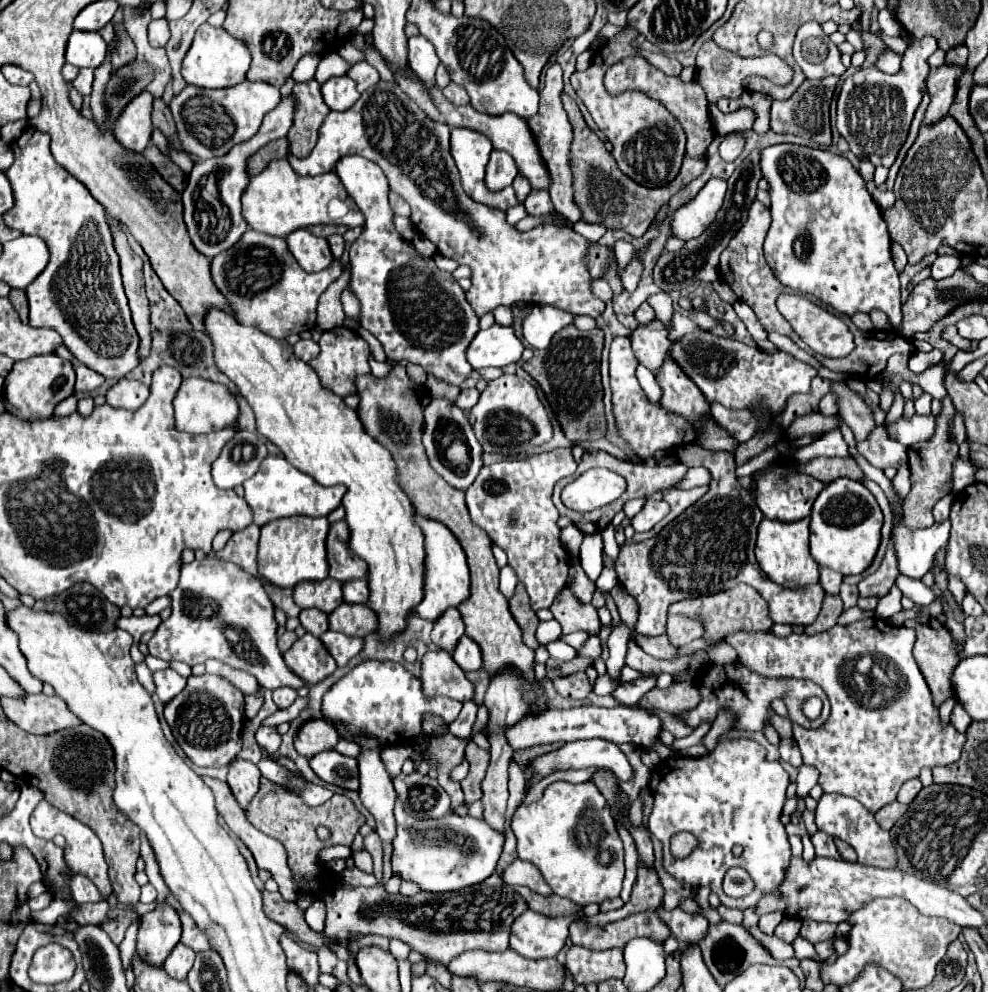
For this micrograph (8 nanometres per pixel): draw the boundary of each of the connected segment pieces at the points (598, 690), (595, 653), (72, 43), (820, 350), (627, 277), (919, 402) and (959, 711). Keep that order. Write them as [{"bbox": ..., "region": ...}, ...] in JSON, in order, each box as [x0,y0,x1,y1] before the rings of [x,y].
[{"bbox":[593,673,617,696],"region":[[[605,673],[604,675],[597,677],[593,692],[600,696],[609,695],[612,694],[616,687],[617,682],[613,682],[609,675]]]},{"bbox":[577,636,601,664],"region":[[[591,636],[587,642],[585,642],[585,646],[581,646],[581,652],[577,652],[577,656],[581,656],[581,658],[589,658],[591,660],[591,664],[597,660],[597,658],[601,658],[601,640],[599,640],[599,636]]]},{"bbox":[65,30,107,68],"region":[[[73,30],[67,42],[65,58],[77,68],[97,68],[107,52],[105,40],[97,32]]]},{"bbox":[777,294,853,358],"region":[[[781,294],[777,298],[777,308],[791,322],[801,340],[813,348],[813,352],[829,358],[843,358],[853,350],[853,334],[849,332],[849,328],[837,316],[829,314],[810,300],[797,294]]]},{"bbox":[621,256,643,292],"region":[[[633,256],[631,262],[625,266],[625,270],[621,272],[623,288],[625,288],[627,292],[633,292],[633,290],[639,286],[641,274],[643,274],[643,262],[641,262],[641,256]]]},{"bbox":[914,393,932,415],"region":[[[923,393],[914,403],[914,408],[919,415],[928,415],[931,413],[932,396]]]},{"bbox":[951,702,971,732],"region":[[[959,702],[955,704],[955,708],[953,708],[953,712],[951,712],[951,724],[953,724],[953,728],[957,728],[957,732],[965,732],[967,726],[971,724],[969,714],[965,712],[965,708],[961,708]]]}]

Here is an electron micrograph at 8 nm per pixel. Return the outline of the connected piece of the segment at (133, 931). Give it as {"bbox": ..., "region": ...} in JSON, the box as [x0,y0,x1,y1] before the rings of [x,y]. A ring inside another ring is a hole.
{"bbox":[119,920,140,968],"region":[[[135,920],[135,922],[129,926],[129,930],[126,931],[123,942],[119,944],[119,952],[121,952],[121,960],[123,960],[125,968],[129,966],[131,958],[135,956],[135,938],[137,938],[139,923],[140,920]]]}

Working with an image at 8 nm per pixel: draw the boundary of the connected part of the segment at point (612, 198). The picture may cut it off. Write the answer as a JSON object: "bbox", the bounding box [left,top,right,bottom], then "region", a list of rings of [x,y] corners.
{"bbox":[561,92,705,238],"region":[[[561,92],[561,100],[563,100],[563,108],[569,116],[569,122],[573,124],[573,144],[571,144],[569,162],[573,164],[573,188],[575,188],[575,196],[577,196],[577,206],[581,208],[583,222],[605,224],[607,228],[619,228],[619,230],[625,230],[631,236],[639,238],[647,232],[655,214],[661,210],[661,206],[667,204],[673,194],[677,194],[683,186],[687,186],[691,180],[695,180],[705,170],[703,160],[685,156],[681,172],[677,174],[677,178],[673,182],[669,182],[667,186],[661,186],[661,188],[645,188],[645,186],[633,182],[629,176],[625,176],[619,170],[615,158],[605,150],[601,138],[585,124],[575,100],[569,98],[565,92]]]}

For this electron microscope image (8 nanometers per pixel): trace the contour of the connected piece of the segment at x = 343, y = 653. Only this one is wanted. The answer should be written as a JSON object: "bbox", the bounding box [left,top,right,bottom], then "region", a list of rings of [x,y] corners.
{"bbox":[321,630,363,666],"region":[[[327,630],[321,636],[321,642],[325,644],[325,648],[329,650],[329,654],[335,658],[337,666],[345,666],[353,656],[357,656],[363,648],[363,640],[361,638],[351,638],[333,630]]]}

